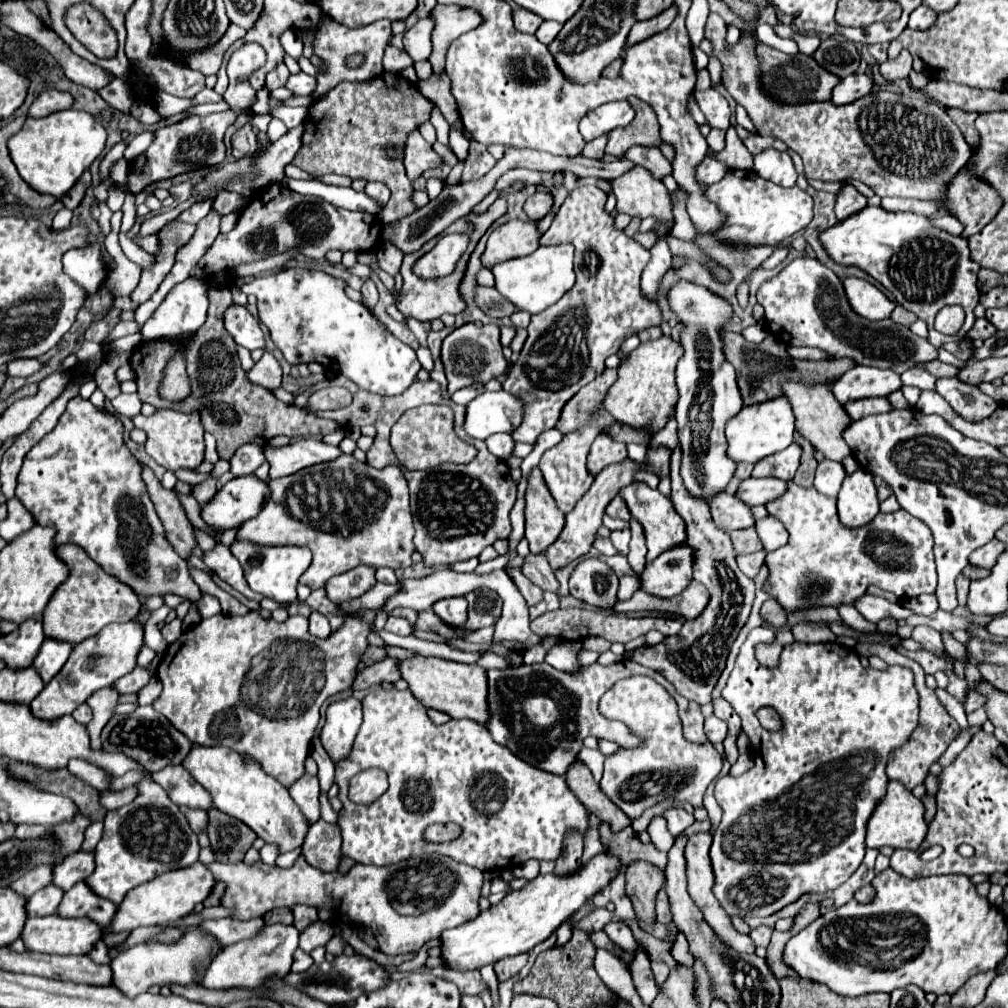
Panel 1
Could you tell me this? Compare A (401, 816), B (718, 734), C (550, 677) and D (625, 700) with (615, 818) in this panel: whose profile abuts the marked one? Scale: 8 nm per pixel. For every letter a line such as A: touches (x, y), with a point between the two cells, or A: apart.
A: touches (574, 795)
B: apart
C: touches (569, 766)
D: touches (614, 802)

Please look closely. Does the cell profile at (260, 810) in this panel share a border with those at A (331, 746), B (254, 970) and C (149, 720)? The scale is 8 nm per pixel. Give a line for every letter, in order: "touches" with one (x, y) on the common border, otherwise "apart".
A: apart
B: apart
C: touches (188, 753)

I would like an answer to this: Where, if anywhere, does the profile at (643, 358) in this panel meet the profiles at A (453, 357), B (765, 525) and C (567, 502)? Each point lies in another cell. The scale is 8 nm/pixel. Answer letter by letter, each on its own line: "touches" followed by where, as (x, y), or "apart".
A: apart
B: apart
C: touches (608, 411)

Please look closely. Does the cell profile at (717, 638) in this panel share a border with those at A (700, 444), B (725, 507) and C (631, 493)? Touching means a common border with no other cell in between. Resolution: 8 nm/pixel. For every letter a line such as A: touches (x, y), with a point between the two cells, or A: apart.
A: touches (683, 484)
B: touches (716, 523)
C: touches (681, 518)

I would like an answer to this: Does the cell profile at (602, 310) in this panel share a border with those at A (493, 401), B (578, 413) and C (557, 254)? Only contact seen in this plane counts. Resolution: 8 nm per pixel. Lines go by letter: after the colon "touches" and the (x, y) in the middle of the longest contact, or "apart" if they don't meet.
A: touches (523, 407)
B: touches (575, 394)
C: touches (572, 285)

